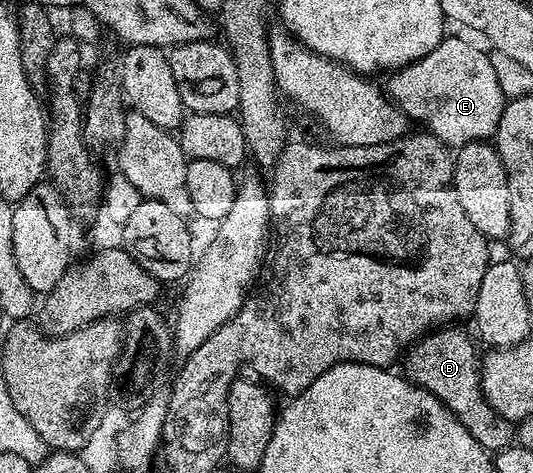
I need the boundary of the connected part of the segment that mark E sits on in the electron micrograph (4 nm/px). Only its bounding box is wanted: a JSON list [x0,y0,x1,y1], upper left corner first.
[384,36,508,148]

